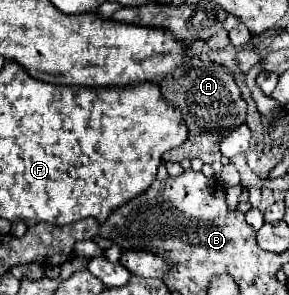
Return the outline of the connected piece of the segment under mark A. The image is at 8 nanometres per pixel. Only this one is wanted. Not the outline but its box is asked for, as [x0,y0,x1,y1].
[159,60,247,164]

